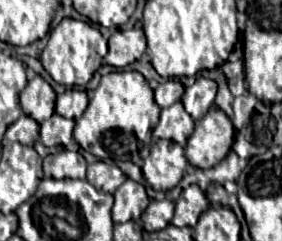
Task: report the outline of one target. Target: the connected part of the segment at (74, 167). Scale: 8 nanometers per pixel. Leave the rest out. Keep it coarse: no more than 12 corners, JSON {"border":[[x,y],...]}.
{"border":[[63,149],[43,159],[44,176],[86,179],[86,161]]}

